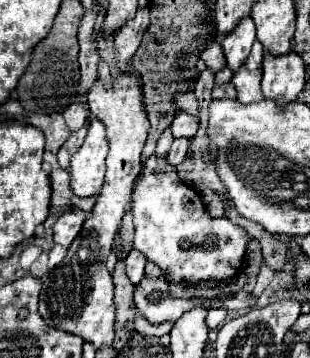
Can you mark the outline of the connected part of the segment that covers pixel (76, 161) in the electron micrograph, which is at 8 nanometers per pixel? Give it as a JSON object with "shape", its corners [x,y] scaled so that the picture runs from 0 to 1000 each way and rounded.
{"shape":[[[300,332],[287,344],[287,372],[274,399],[229,444],[229,528],[255,550],[313,545],[339,494],[339,439],[345,439],[345,360],[332,344]]]}

